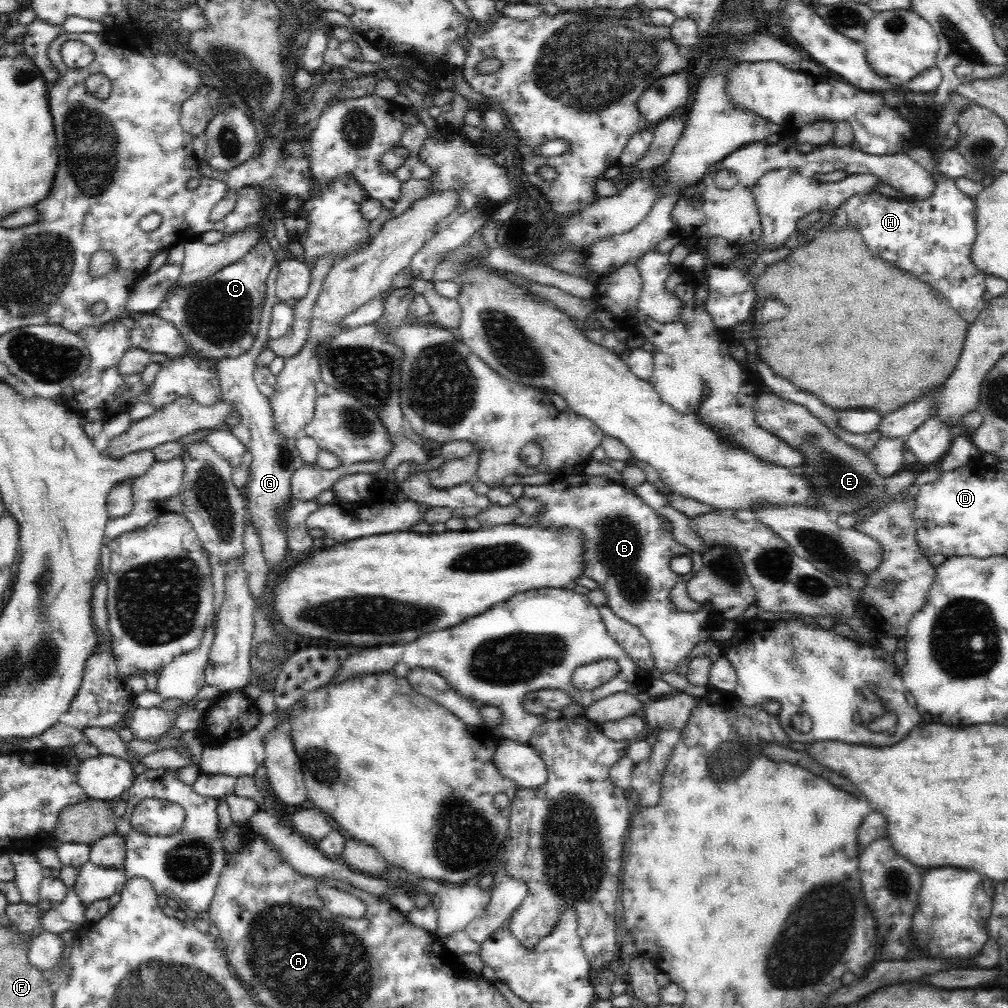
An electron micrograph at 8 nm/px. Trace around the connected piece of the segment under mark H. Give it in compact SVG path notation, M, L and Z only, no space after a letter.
M934 177L936 189L932 196L924 200L910 202L898 202L897 199L888 200L882 194L876 196L851 196L840 207L839 213L832 217L832 223L836 227L856 227L868 249L878 258L892 263L894 267L900 267L904 271L910 271L916 278L930 284L940 292L950 306L968 323L979 315L979 312L987 305L983 292L985 274L972 262L972 244L976 242L976 201L973 197L959 191L954 185L954 179Z

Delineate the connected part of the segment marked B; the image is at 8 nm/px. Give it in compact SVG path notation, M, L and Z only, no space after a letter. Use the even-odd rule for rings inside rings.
M605 475L567 476L562 482L542 484L542 486L526 486L523 488L522 497L536 498L547 506L547 512L540 517L528 518L522 515L512 520L512 525L524 525L527 528L538 528L546 530L560 530L576 528L576 533L584 536L584 572L580 576L586 576L596 582L598 590L606 597L605 605L620 620L636 626L650 643L652 658L656 661L657 675L664 672L676 672L676 669L684 660L689 658L689 652L697 642L708 641L714 632L724 624L725 618L708 603L700 603L700 608L694 611L677 610L670 601L670 591L676 584L684 582L687 584L695 576L703 565L702 554L694 553L684 544L678 543L668 532L665 525L672 524L671 521L658 514L652 506L648 506L641 498L636 496L632 490L616 484ZM676 554L690 556L694 560L694 568L688 576L674 576L668 568L670 558Z

